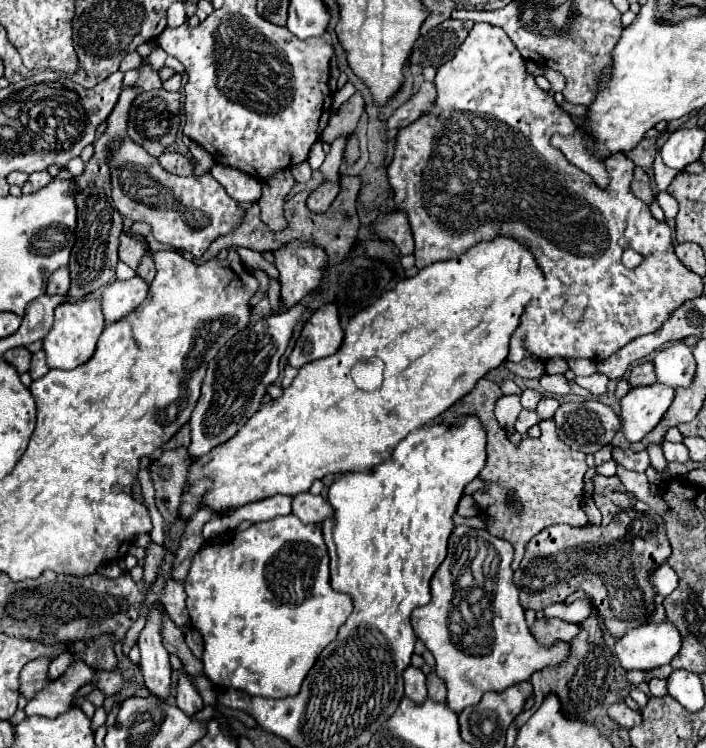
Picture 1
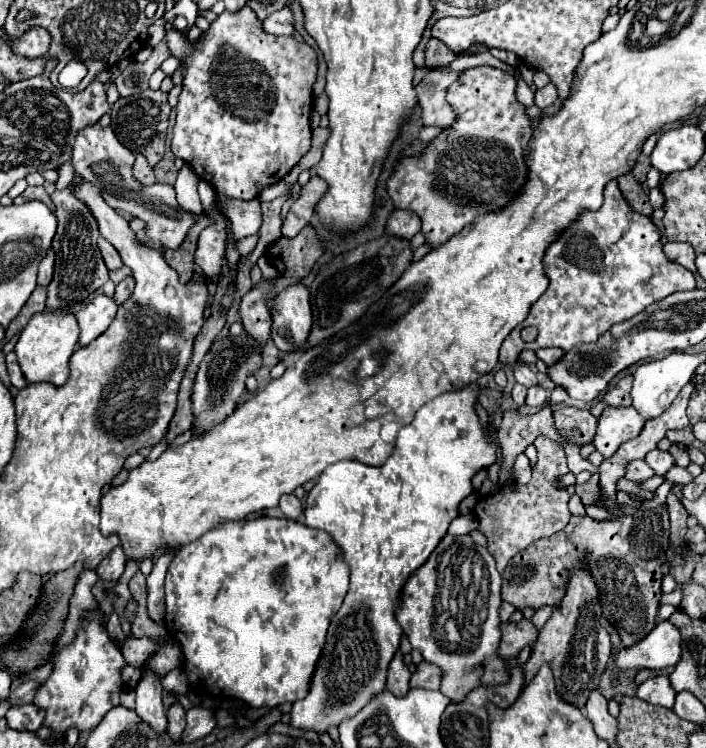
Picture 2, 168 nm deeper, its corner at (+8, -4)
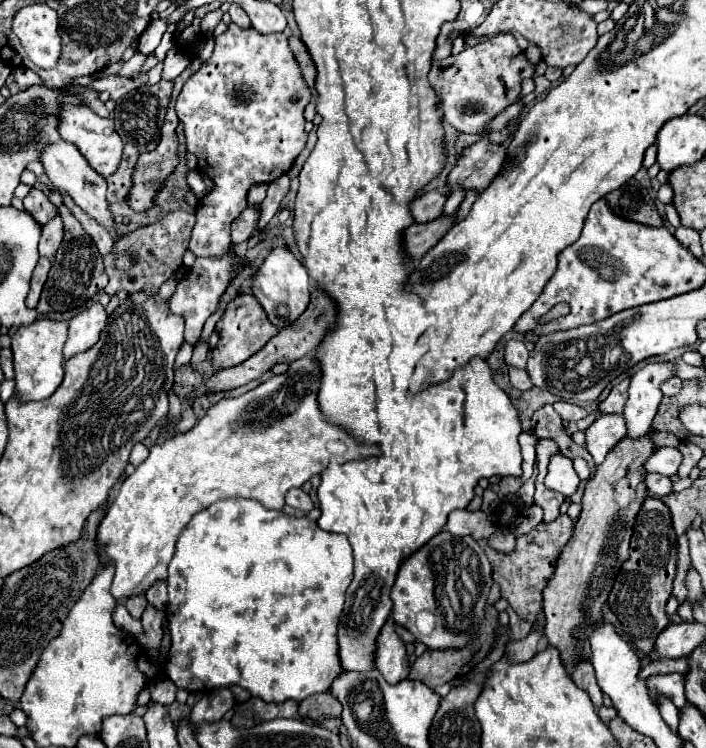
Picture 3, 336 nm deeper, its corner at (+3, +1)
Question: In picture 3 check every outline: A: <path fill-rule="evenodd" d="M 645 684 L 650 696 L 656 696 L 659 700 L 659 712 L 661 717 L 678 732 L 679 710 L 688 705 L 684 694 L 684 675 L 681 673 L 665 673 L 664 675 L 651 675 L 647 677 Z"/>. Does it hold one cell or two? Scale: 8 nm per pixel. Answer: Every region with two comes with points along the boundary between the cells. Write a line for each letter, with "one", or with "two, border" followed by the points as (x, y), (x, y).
A: two, border (656, 696), (661, 695), (668, 698), (680, 709)

